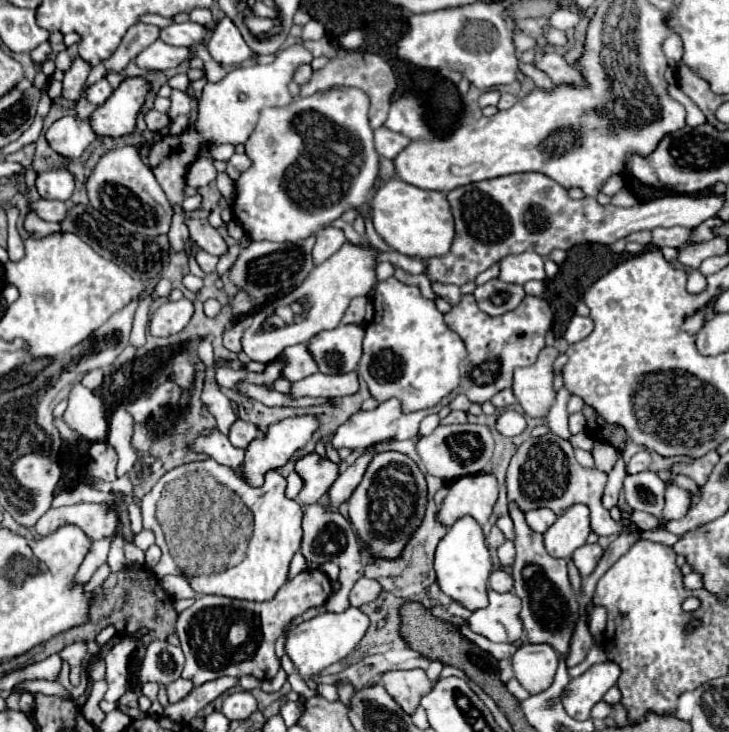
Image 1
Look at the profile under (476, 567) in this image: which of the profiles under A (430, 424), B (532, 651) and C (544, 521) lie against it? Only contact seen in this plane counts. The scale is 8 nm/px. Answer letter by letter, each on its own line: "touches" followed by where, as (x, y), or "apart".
A: apart
B: apart
C: apart

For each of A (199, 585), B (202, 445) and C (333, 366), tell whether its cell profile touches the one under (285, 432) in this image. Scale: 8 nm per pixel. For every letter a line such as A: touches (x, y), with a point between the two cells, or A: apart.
A: touches (249, 483)
B: touches (242, 460)
C: apart

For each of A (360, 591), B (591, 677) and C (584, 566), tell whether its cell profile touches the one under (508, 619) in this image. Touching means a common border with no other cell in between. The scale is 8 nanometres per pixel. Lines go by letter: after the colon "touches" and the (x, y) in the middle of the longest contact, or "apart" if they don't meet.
A: apart
B: apart
C: apart

